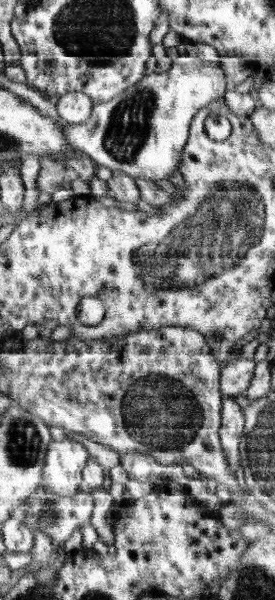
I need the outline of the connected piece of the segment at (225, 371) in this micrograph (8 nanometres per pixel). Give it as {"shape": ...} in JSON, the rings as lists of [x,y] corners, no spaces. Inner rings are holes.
{"shape":[[[241,356],[223,364],[221,366],[221,394],[225,394],[227,398],[243,396],[253,376],[253,364],[255,364],[253,360],[245,360]]]}

